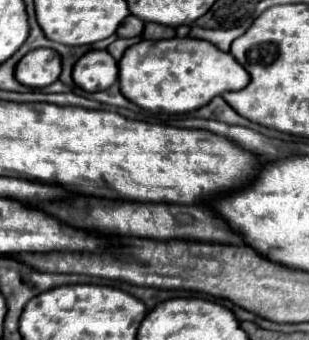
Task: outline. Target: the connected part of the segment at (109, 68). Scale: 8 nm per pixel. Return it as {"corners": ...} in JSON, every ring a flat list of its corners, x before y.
{"corners":[[107,50,87,52,73,66,73,80,85,92,107,90,119,78,117,60]]}

